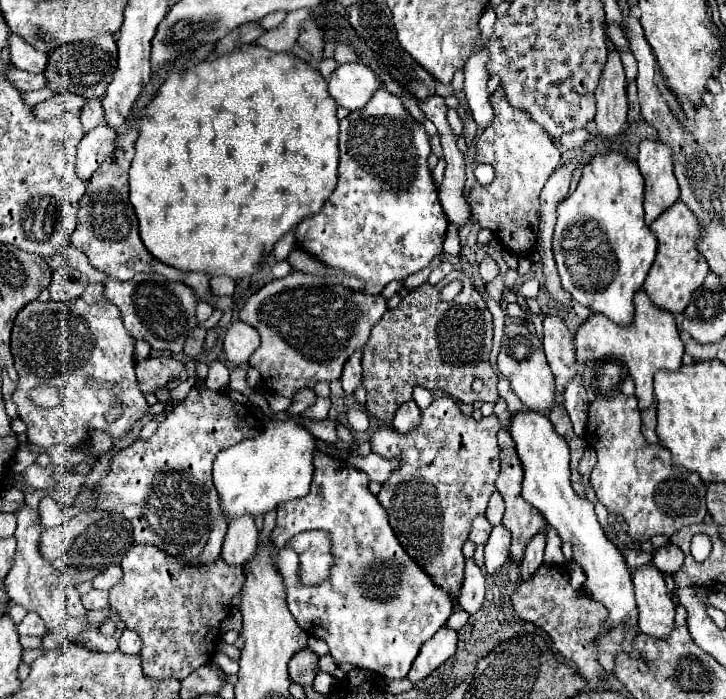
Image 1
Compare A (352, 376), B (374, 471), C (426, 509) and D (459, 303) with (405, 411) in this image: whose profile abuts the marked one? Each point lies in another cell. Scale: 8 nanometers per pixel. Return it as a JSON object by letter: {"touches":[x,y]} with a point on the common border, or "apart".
{"A":"apart","B":"apart","C":{"touches":[411,430]},"D":{"touches":[397,410]}}

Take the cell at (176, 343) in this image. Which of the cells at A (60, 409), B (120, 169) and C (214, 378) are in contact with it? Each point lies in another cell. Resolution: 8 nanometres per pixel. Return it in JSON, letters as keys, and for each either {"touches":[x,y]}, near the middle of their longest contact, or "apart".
{"A":{"touches":[121,318]},"B":{"touches":[145,272]},"C":"apart"}

